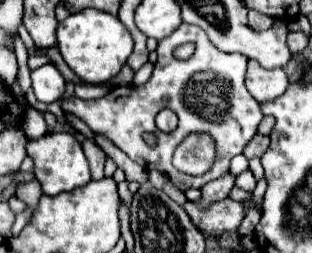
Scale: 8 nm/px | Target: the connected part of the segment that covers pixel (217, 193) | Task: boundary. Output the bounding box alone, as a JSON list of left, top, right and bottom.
[198,173,234,207]

